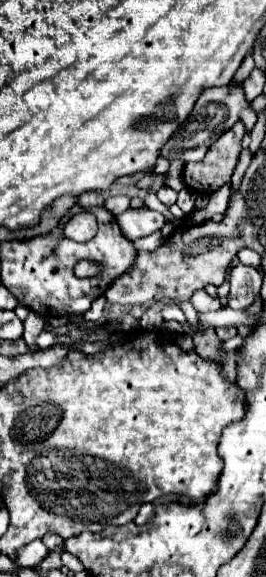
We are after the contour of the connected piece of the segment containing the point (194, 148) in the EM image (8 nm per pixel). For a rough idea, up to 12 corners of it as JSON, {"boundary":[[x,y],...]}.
{"boundary":[[243,86],[207,88],[161,158],[199,162],[249,108]]}

